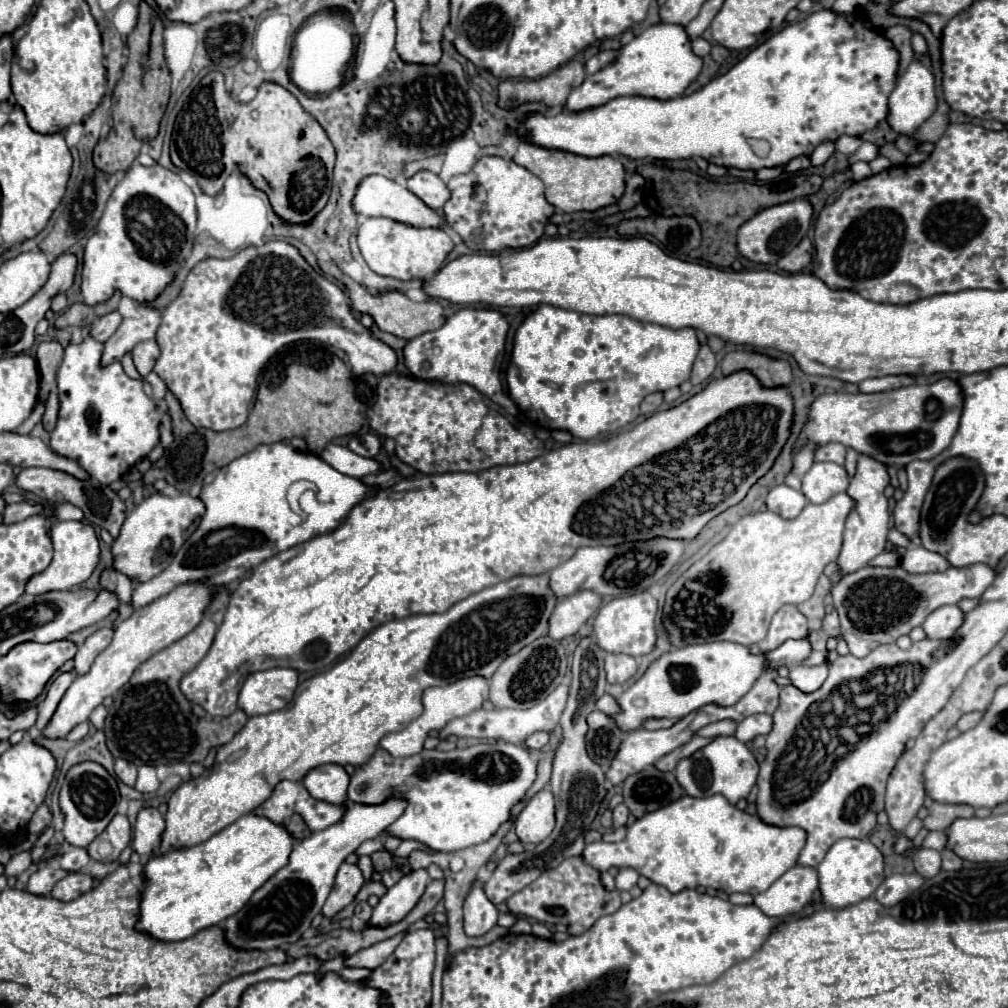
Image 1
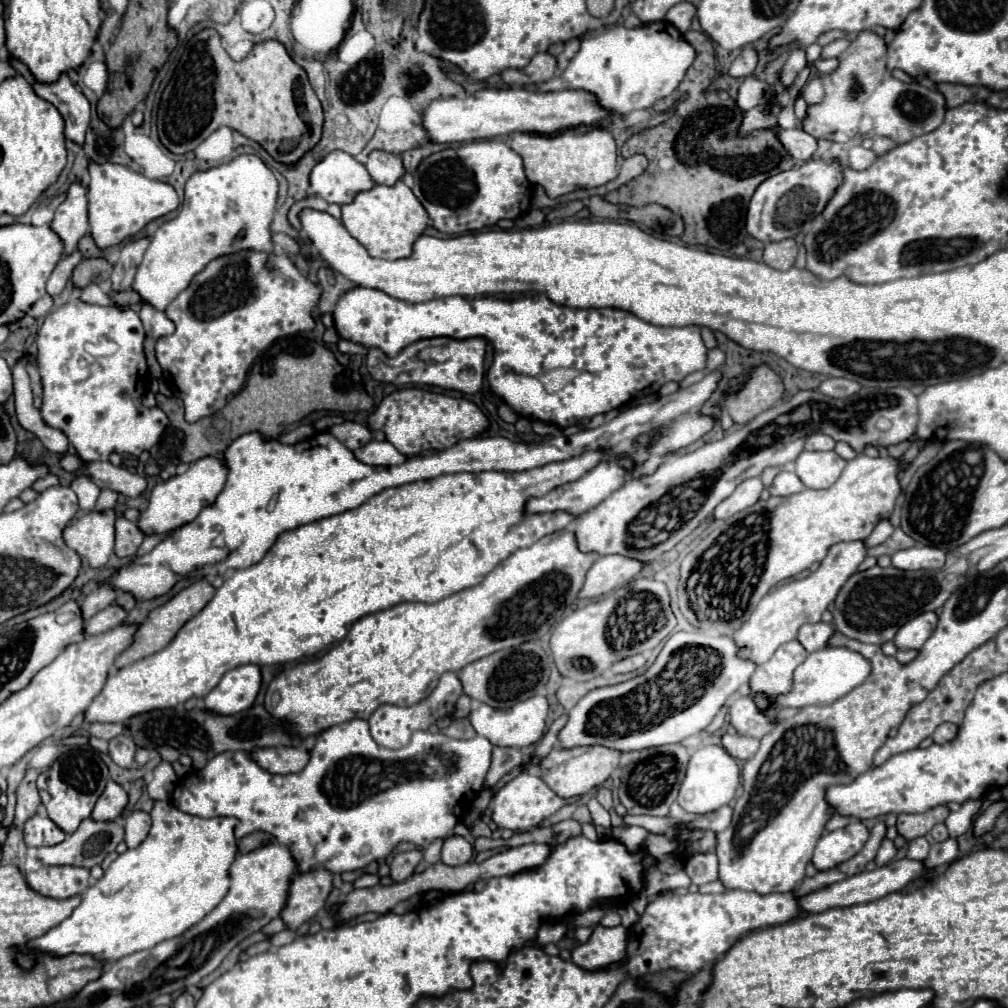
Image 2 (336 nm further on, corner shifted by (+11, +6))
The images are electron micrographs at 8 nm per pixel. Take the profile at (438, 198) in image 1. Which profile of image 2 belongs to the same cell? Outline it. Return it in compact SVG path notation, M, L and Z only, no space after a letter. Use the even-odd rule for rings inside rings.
M380 150L368 156L366 170L370 172L376 184L384 184L384 186L394 186L406 174L406 168L400 156L390 152L380 152Z

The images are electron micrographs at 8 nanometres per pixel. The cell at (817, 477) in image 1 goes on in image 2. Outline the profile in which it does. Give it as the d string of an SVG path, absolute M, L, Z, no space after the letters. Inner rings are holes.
M800 452L796 460L796 474L806 488L830 488L840 472L844 470L846 460L840 460L836 452Z

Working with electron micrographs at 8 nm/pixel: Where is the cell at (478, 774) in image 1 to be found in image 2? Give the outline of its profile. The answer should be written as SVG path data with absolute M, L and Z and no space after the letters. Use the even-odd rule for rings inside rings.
M350 720L336 724L318 736L308 766L298 774L270 774L252 760L250 752L222 752L202 770L188 774L176 784L172 804L182 812L200 818L238 818L236 838L250 832L268 832L276 836L280 844L290 844L300 872L328 868L332 874L340 874L346 870L360 870L374 860L384 860L400 842L412 842L426 848L436 838L448 836L460 822L466 806L472 804L474 796L484 788L492 764L492 748L492 742L482 736L454 740L444 734L418 730L412 734L408 746L388 750L374 742L366 720Z

